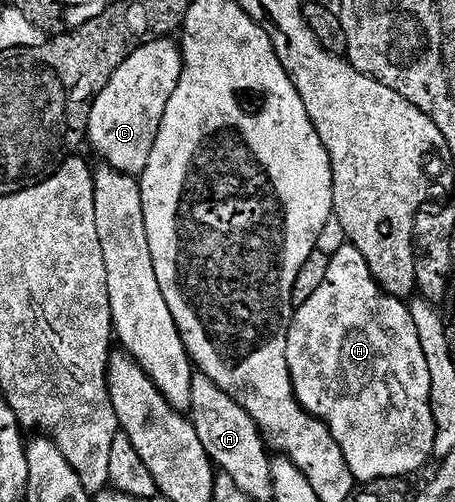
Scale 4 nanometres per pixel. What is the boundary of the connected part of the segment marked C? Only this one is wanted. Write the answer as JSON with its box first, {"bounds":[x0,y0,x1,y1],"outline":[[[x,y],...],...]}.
{"bounds":[86,37,182,176],"outline":[[[169,37],[158,38],[143,46],[135,48],[126,56],[124,64],[116,68],[112,80],[96,96],[96,100],[90,105],[90,119],[86,136],[88,146],[102,157],[105,165],[119,170],[121,174],[141,176],[148,164],[148,156],[152,156],[152,148],[156,144],[156,136],[160,132],[160,120],[164,120],[164,108],[168,100],[172,100],[172,92],[176,92],[176,84],[180,84],[180,72],[182,71],[182,52],[177,41]]]}

